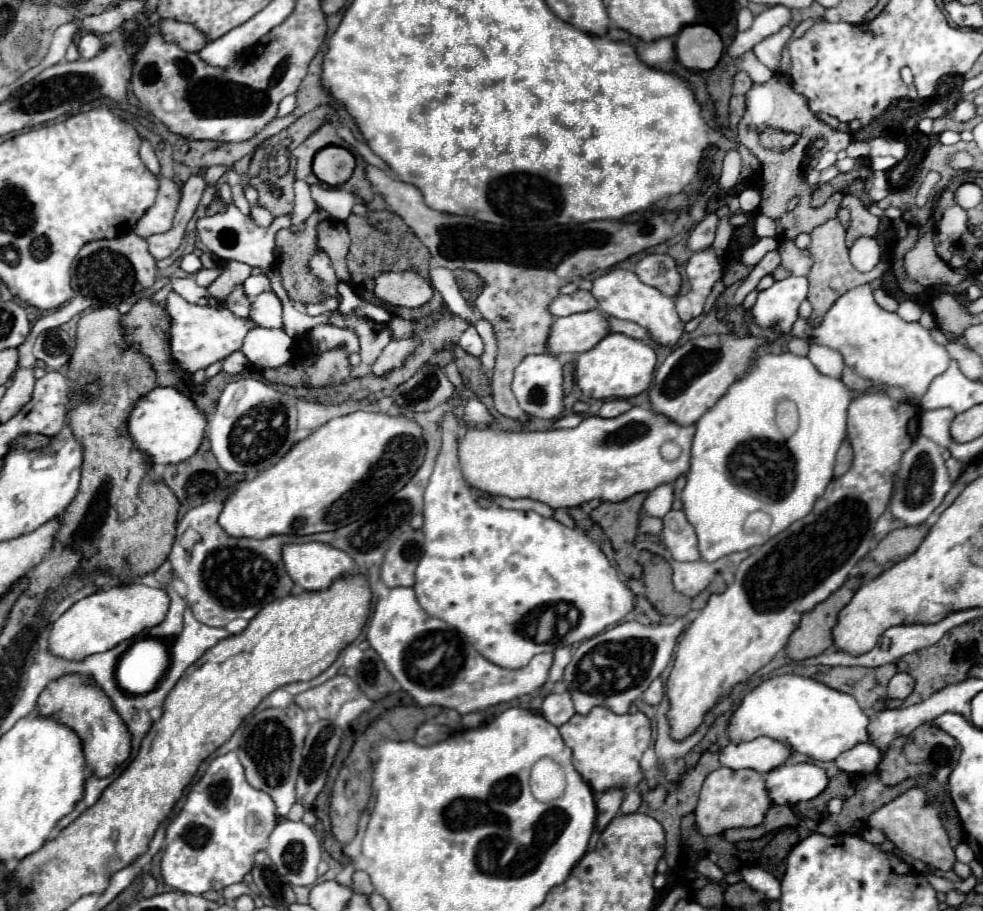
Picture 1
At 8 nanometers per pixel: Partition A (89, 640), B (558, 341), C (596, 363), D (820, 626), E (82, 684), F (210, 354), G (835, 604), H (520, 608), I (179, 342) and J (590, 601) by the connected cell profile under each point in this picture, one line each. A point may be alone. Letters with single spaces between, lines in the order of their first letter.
A
B
C
D G
E
F I
H J

